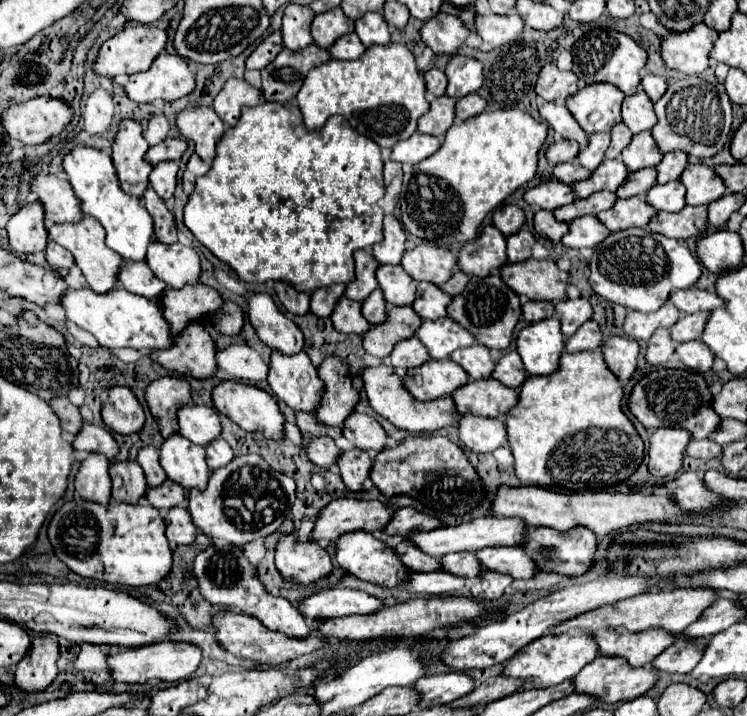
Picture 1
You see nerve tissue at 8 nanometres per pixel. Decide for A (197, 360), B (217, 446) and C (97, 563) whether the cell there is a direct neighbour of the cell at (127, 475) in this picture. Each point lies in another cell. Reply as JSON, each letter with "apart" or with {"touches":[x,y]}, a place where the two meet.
{"A":"apart","B":"apart","C":{"touches":[124,502]}}

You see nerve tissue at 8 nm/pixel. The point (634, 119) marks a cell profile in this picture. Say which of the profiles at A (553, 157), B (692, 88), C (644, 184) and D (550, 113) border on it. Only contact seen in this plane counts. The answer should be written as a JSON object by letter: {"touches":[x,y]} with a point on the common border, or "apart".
{"A":"apart","B":{"touches":[655,116]},"C":"apart","D":"apart"}

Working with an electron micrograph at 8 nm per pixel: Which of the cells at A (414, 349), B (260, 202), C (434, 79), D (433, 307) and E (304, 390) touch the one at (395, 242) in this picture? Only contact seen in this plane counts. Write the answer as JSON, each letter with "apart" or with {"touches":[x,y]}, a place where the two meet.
{"A":"apart","B":{"touches":[382,232]},"C":"apart","D":"apart","E":"apart"}

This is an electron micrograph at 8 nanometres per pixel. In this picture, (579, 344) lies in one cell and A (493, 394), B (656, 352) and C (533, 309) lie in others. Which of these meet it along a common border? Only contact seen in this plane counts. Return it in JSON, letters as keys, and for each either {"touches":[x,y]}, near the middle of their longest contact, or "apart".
{"A":"apart","B":"apart","C":"apart"}

